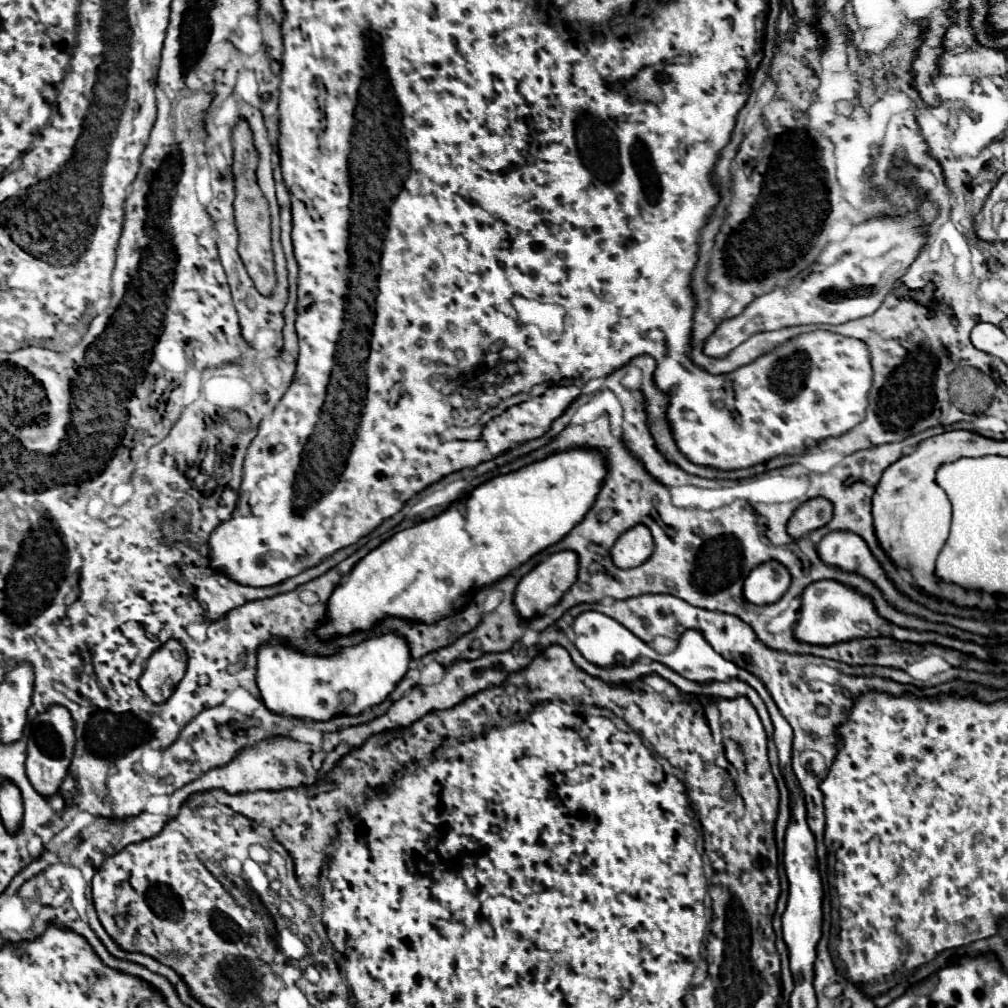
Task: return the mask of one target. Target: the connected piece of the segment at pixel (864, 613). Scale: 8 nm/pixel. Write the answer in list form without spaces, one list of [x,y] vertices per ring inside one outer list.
[[[815,581],[813,585],[809,585],[803,591],[801,611],[799,611],[799,619],[795,625],[795,639],[799,643],[835,645],[835,643],[845,643],[845,641],[853,641],[853,639],[865,639],[865,637],[893,637],[895,641],[909,641],[909,643],[917,643],[917,645],[941,645],[941,647],[961,651],[961,653],[975,657],[975,659],[991,659],[991,655],[985,647],[957,641],[951,637],[943,637],[937,633],[917,633],[917,631],[901,629],[897,625],[887,623],[885,619],[881,619],[875,613],[871,599],[859,595],[857,591],[845,587],[837,581]]]

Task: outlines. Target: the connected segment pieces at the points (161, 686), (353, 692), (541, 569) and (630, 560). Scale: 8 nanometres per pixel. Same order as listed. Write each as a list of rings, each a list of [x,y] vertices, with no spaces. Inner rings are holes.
[[[167,641],[149,657],[145,671],[139,677],[141,691],[153,703],[165,703],[185,675],[185,665],[187,657],[183,645],[179,641]]]
[[[399,635],[363,641],[331,657],[307,657],[275,641],[263,645],[257,653],[257,687],[265,707],[275,715],[305,721],[331,721],[337,715],[359,715],[383,703],[407,673],[409,661],[409,647]],[[331,681],[331,689],[319,687],[319,683]]]
[[[555,553],[547,561],[539,563],[533,571],[529,571],[515,589],[515,609],[523,619],[533,619],[543,615],[549,607],[557,605],[557,601],[565,595],[565,591],[577,581],[577,555],[575,553]]]
[[[645,525],[625,531],[613,545],[611,557],[619,569],[633,569],[643,565],[653,553],[653,537]]]

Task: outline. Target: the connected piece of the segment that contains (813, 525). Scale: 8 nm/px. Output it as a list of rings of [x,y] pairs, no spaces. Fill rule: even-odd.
[[[809,499],[805,501],[789,519],[787,533],[793,539],[801,539],[811,531],[823,527],[833,517],[833,507],[825,499]]]

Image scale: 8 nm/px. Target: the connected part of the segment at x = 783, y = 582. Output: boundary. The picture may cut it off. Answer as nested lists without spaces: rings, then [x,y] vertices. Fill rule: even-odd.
[[[777,561],[759,565],[749,573],[743,585],[743,595],[753,605],[769,605],[783,597],[789,587],[789,571]]]

